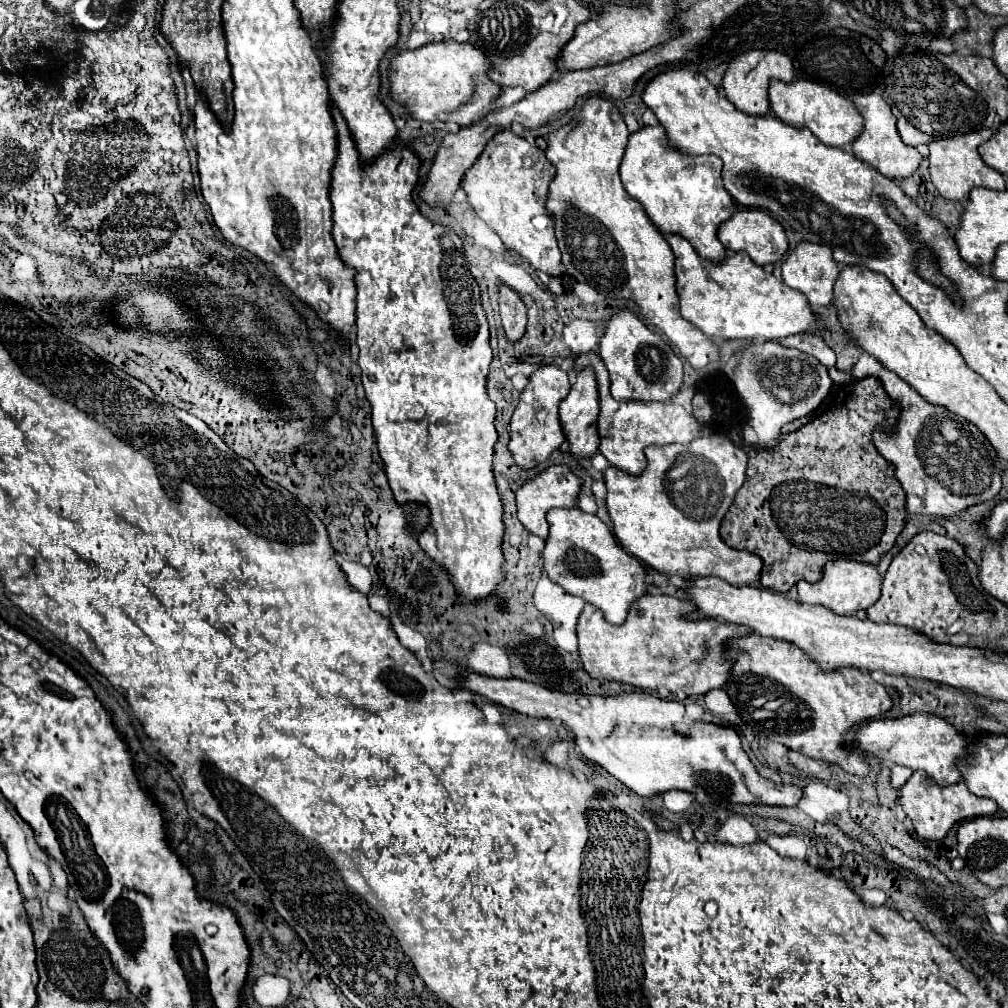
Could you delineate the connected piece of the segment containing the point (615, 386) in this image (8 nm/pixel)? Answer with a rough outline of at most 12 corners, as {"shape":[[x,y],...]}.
{"shape":[[629,308],[599,342],[615,400],[665,402],[683,364]]}

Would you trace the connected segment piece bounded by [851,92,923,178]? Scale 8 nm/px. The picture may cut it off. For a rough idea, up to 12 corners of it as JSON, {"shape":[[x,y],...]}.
{"shape":[[877,92],[851,98],[865,120],[851,144],[859,160],[907,178],[923,156],[903,144]]}

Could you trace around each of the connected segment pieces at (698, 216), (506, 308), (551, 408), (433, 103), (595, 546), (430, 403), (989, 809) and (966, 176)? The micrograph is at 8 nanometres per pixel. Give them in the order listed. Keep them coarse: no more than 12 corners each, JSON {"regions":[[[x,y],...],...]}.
{"regions":[[[643,126],[621,160],[625,190],[707,260],[733,214],[717,156],[683,156]],[[497,284],[501,324],[513,344],[523,338],[527,308],[507,284]],[[539,368],[509,422],[521,468],[543,464],[563,442],[559,402],[567,372]],[[469,42],[391,60],[389,92],[411,118],[445,120],[487,76]],[[547,512],[543,570],[621,624],[645,568],[595,514]],[[333,106],[333,240],[395,500],[457,602],[505,574],[459,236]],[[923,772],[901,786],[897,804],[923,840],[953,824],[997,812],[965,782],[941,788]],[[991,128],[929,144],[929,174],[947,200],[973,186],[1005,190],[977,148]]]}

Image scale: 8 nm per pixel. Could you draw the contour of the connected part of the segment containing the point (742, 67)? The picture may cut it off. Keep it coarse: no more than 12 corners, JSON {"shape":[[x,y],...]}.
{"shape":[[775,50],[731,60],[721,88],[745,114],[769,112],[771,78],[791,82],[791,60]]}

